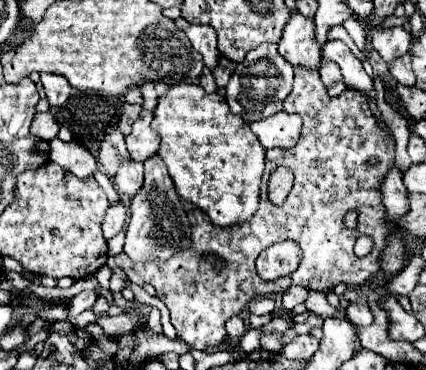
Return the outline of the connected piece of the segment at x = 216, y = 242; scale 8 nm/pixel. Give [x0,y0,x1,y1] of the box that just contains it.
[115,65,395,349]

